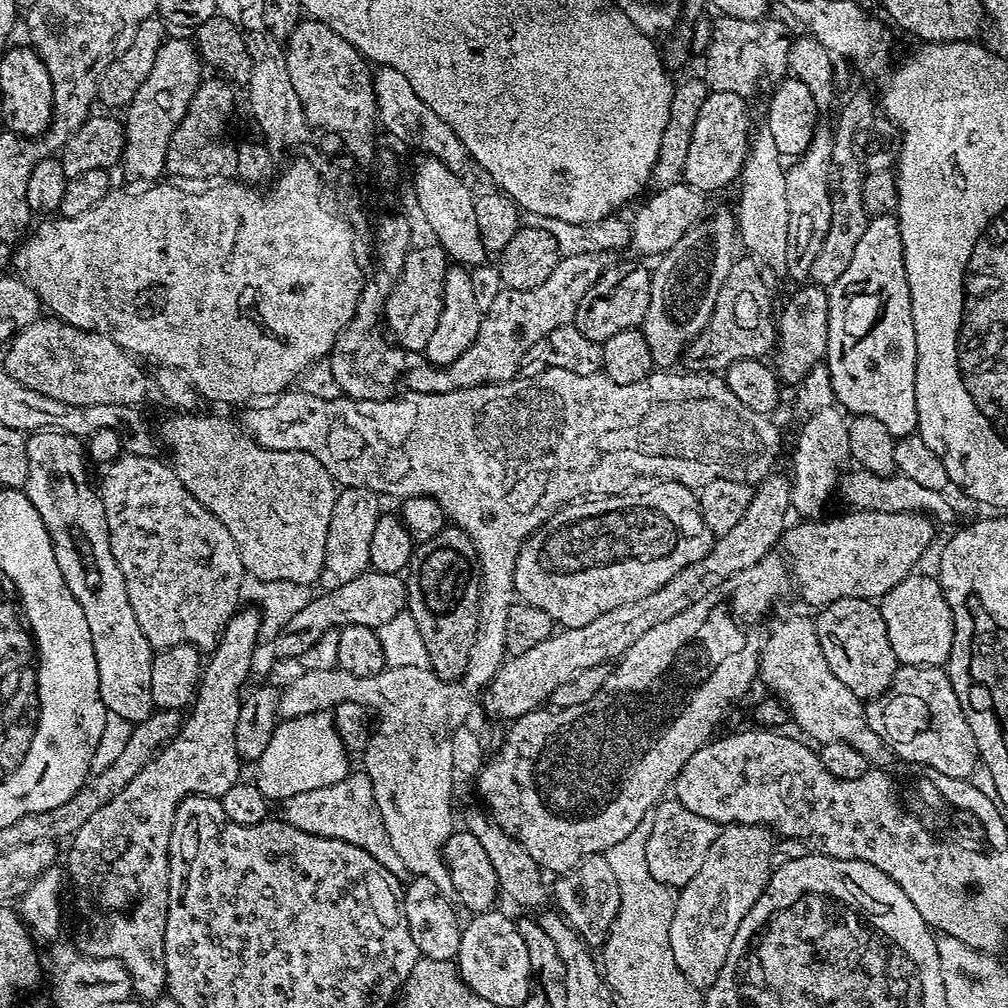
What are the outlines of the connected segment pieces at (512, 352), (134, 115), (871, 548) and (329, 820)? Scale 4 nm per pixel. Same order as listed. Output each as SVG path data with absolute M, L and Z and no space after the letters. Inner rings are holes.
M593 250L586 254L570 254L561 256L554 272L546 282L540 286L535 286L532 290L514 290L504 288L494 298L494 306L490 306L483 313L480 321L478 334L472 339L472 344L457 360L450 360L447 364L441 366L421 362L420 365L409 367L406 372L406 384L408 380L409 393L417 394L421 392L424 396L444 396L447 392L452 394L460 393L464 388L473 388L479 384L503 384L505 380L517 379L516 372L525 363L529 350L544 336L550 334L550 330L558 330L563 324L571 324L576 319L576 307L582 298L586 298L586 290L598 282L598 278L603 274L606 261L605 257L599 251Z
M176 34L173 40L172 37L165 39L158 56L154 58L154 70L150 70L146 82L138 86L138 94L134 94L126 109L128 117L123 117L124 149L119 167L124 168L125 174L132 180L156 182L165 175L168 147L202 79L202 61L196 52L195 43L191 39L183 40L180 36L183 35Z
M848 510L845 513L845 516L830 520L812 518L807 522L796 522L800 524L793 523L783 533L782 552L788 561L795 591L797 588L801 598L806 603L813 604L813 609L816 610L842 598L879 601L890 589L898 586L898 582L902 582L917 571L916 563L927 554L928 547L932 544L933 521L919 512L886 514Z
M349 771L348 776L342 778L342 782L334 782L334 786L318 786L318 790L294 794L294 798L283 800L279 808L283 823L311 836L329 836L332 840L341 840L364 848L366 854L370 854L378 863L386 866L386 870L393 872L397 878L405 875L402 858L398 858L394 846L390 846L390 834L386 834L386 826L376 810L370 778L363 771Z

